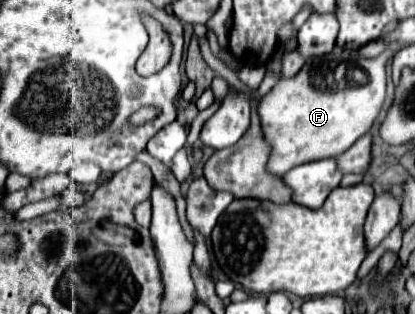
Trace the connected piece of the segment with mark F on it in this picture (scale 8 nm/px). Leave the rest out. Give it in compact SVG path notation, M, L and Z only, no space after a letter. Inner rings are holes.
M339 53L311 57L295 77L283 77L265 97L261 97L257 115L263 137L271 147L267 171L275 177L283 177L297 165L341 155L365 135L383 107L385 61L385 55L375 59L355 55L347 67L341 67L339 77Z

